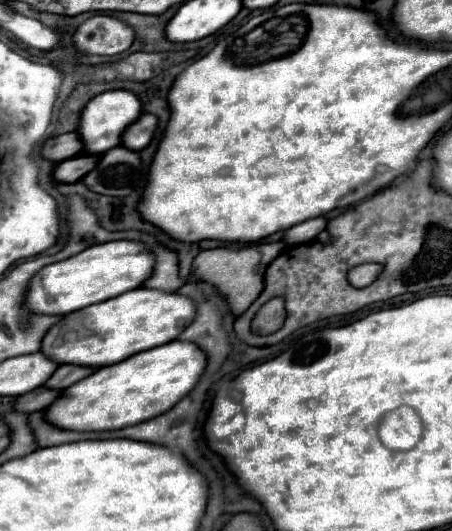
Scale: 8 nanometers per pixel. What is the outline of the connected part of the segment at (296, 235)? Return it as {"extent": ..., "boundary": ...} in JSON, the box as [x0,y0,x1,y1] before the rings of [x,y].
{"extent":[283,216,327,246],"boundary":[[[321,216],[319,218],[311,218],[309,222],[301,222],[301,224],[293,226],[293,228],[289,228],[285,232],[285,236],[283,236],[283,242],[289,244],[289,246],[293,246],[293,244],[303,244],[303,242],[315,240],[317,234],[321,230],[325,230],[325,226],[327,226],[325,218],[321,218]]]}

